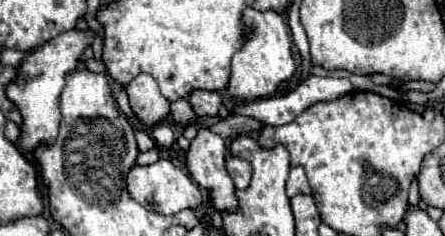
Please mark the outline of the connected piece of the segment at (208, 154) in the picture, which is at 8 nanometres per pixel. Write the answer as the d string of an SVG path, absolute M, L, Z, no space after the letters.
M200 127L188 149L186 165L192 179L212 193L212 205L218 211L236 211L236 187L224 169L224 157L226 141L210 129Z

